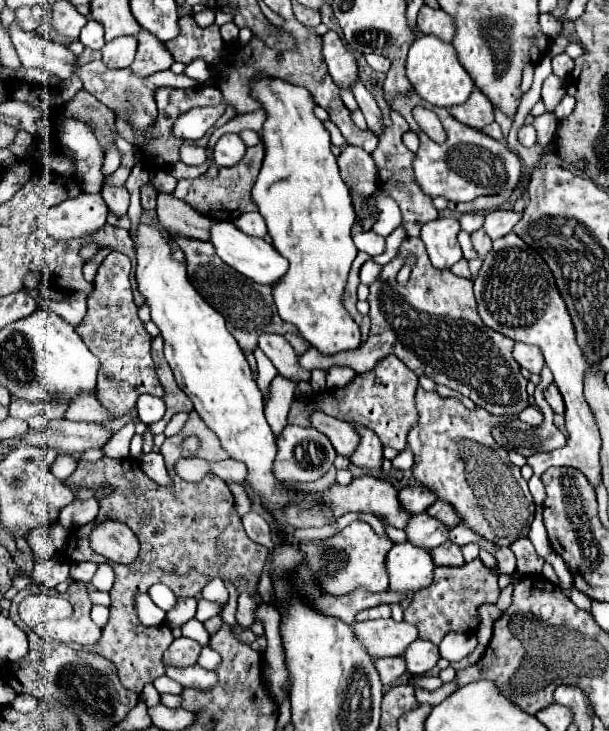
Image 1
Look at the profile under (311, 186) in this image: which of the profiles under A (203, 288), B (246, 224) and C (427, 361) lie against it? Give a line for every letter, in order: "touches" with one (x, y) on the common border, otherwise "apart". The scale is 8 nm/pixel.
A: touches (279, 313)
B: touches (264, 221)
C: touches (336, 352)

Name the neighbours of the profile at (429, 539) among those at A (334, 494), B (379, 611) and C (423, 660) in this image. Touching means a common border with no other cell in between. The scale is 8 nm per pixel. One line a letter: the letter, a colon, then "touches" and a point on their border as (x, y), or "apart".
A: touches (407, 521)
B: apart
C: apart

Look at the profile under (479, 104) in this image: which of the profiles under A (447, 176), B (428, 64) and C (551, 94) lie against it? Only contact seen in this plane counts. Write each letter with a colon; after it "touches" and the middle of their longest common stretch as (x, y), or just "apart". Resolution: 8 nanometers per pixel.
A: touches (463, 122)
B: touches (463, 102)
C: apart

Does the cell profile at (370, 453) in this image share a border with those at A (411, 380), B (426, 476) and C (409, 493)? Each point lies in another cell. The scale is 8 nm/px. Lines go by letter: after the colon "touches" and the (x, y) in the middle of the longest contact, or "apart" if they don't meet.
A: touches (370, 429)
B: apart
C: apart

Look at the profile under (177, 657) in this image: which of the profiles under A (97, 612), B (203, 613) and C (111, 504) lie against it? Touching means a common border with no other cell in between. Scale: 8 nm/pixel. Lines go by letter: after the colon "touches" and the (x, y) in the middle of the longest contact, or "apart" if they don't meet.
A: apart
B: apart
C: touches (165, 651)

